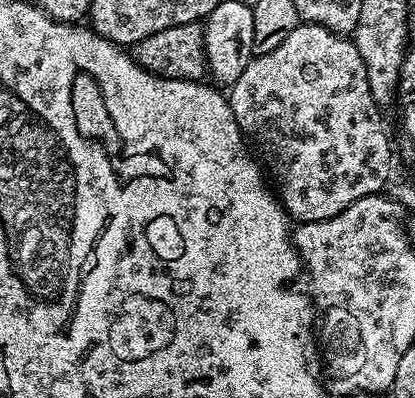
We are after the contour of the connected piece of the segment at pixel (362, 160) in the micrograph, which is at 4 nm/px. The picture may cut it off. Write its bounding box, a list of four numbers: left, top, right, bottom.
[227,21,393,224]

